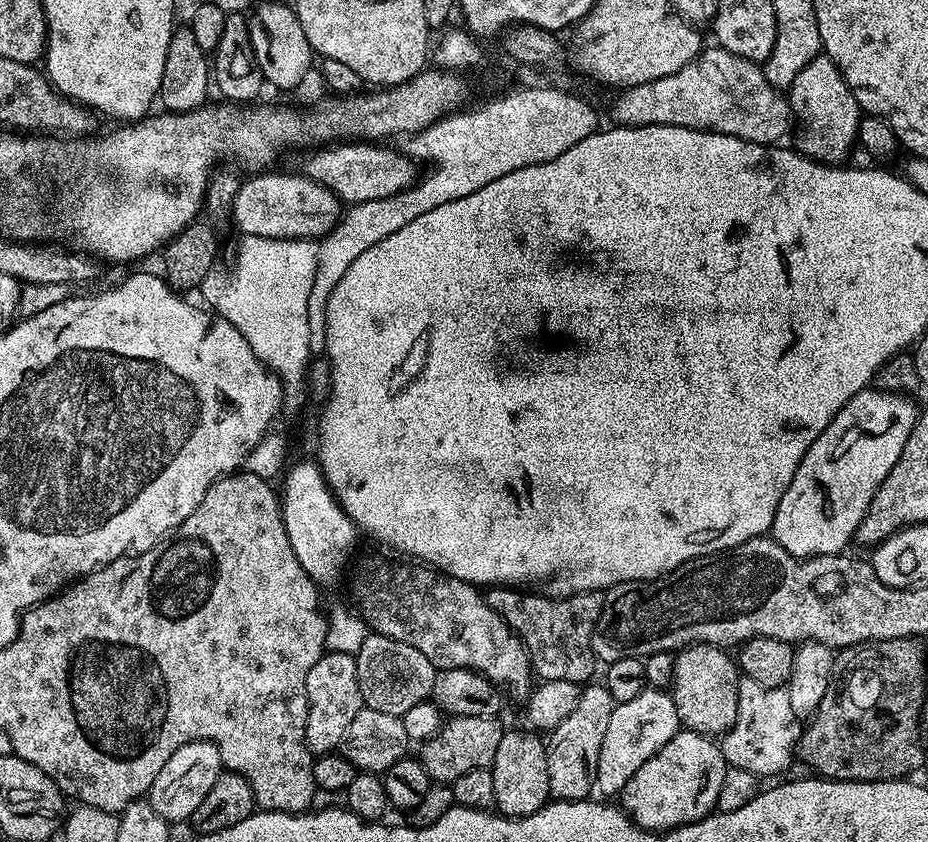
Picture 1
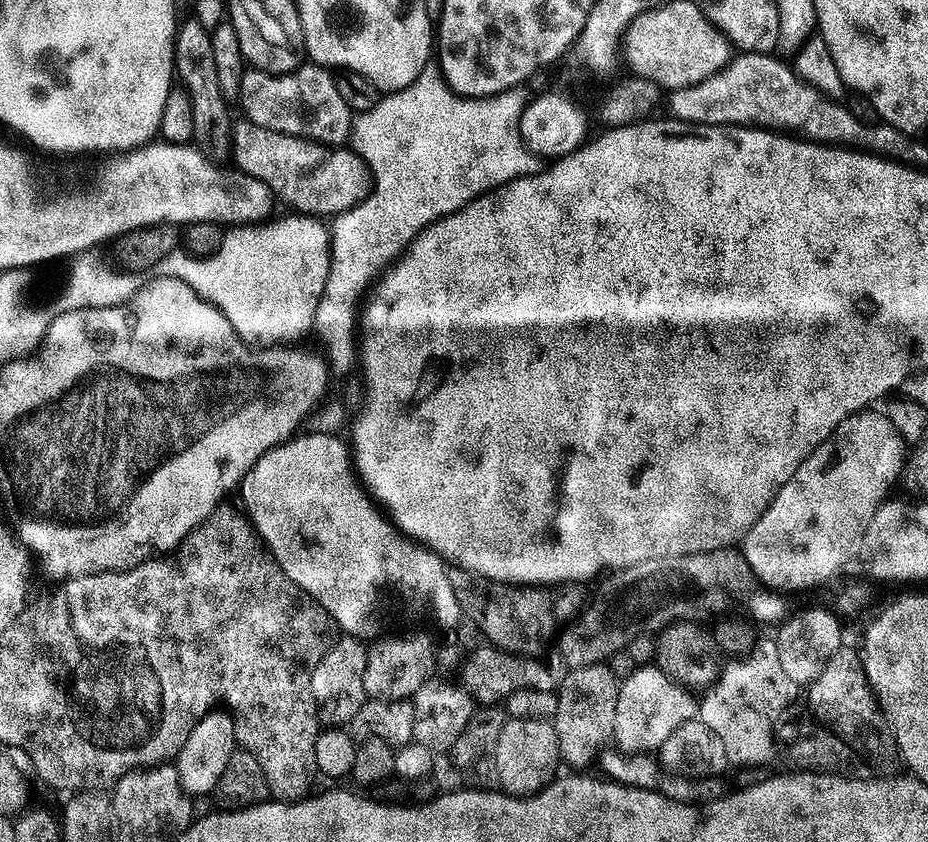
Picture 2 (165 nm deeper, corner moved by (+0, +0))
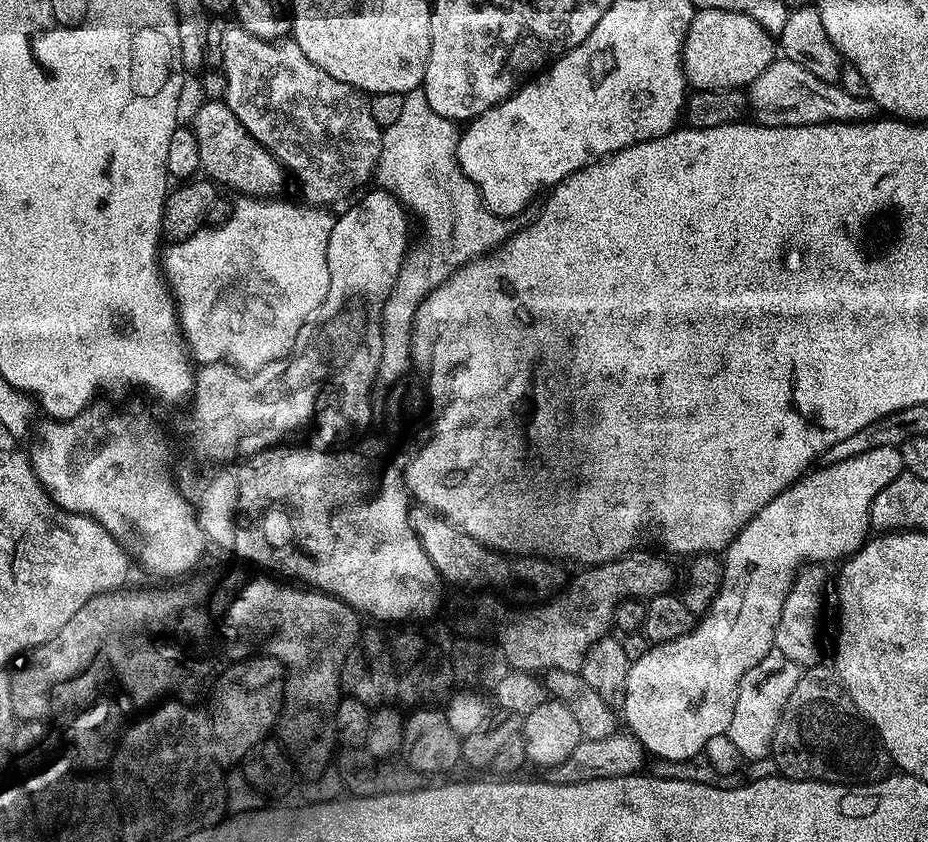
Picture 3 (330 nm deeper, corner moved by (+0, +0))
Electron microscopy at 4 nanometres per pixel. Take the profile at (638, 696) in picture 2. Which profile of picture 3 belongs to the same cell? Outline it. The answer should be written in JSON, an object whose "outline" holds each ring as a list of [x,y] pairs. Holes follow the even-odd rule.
{"outline":[[[890,446],[871,448],[866,450],[864,454],[854,454],[852,458],[831,461],[827,466],[829,468],[813,467],[795,484],[782,490],[782,494],[778,494],[778,498],[774,498],[769,504],[762,506],[762,510],[758,510],[758,514],[754,514],[754,518],[750,518],[750,522],[746,522],[746,526],[736,535],[732,545],[723,553],[724,577],[712,603],[712,611],[699,617],[693,631],[673,641],[664,641],[661,644],[653,643],[646,650],[646,654],[642,654],[642,658],[632,661],[630,674],[626,678],[626,698],[622,709],[622,720],[623,723],[624,720],[628,723],[625,724],[627,731],[631,732],[633,736],[637,736],[642,742],[645,753],[652,755],[653,752],[654,755],[661,756],[664,760],[692,760],[699,752],[701,755],[707,749],[710,738],[727,733],[730,718],[734,718],[734,702],[738,702],[738,686],[742,682],[742,674],[746,674],[746,670],[750,670],[750,666],[758,666],[758,662],[762,662],[762,658],[766,658],[766,654],[773,651],[776,643],[778,618],[782,614],[782,606],[792,589],[792,583],[796,580],[796,573],[807,565],[823,564],[828,566],[831,565],[831,560],[840,562],[856,553],[870,536],[870,510],[868,507],[874,502],[874,498],[878,498],[878,494],[882,490],[886,490],[886,486],[890,486],[890,482],[894,482],[894,478],[898,478],[900,473],[904,471],[899,447],[891,448]]]}

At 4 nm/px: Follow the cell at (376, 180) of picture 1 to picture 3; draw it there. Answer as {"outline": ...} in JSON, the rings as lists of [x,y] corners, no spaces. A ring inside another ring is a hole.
{"outline":[[[205,99],[203,103],[204,105],[193,114],[192,121],[190,121],[194,138],[198,138],[198,158],[203,175],[217,185],[225,184],[226,187],[240,192],[236,194],[243,194],[248,198],[279,197],[283,193],[280,191],[284,188],[284,176],[286,177],[284,165],[248,133],[246,126],[242,126],[242,122],[238,122],[234,110],[230,110],[230,106],[223,100]]]}

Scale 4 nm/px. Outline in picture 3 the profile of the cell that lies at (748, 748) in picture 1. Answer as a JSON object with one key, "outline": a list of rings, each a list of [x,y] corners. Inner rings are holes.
{"outline":[[[773,650],[758,662],[758,666],[750,666],[750,670],[742,674],[738,702],[734,702],[734,718],[730,718],[727,734],[745,761],[757,760],[771,753],[780,715],[790,694],[794,694],[794,686],[798,686],[801,671],[801,665],[790,662],[786,654]]]}

